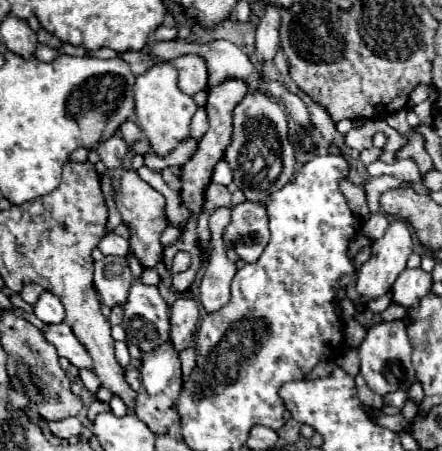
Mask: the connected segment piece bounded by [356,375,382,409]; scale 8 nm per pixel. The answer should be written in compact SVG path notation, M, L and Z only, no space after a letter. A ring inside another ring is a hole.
M356 375L356 389L358 389L358 397L360 397L360 401L364 405L368 405L372 409L380 409L382 407L382 397L378 393L374 393L374 391L368 389L368 385L362 379L362 375Z

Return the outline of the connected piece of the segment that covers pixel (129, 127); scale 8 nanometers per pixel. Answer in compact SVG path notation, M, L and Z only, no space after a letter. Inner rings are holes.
M126 121L122 127L120 127L120 135L124 141L128 141L128 145L134 145L138 139L140 139L140 129L134 121Z

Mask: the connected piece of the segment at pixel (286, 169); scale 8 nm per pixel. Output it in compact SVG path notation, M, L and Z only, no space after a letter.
M248 89L248 95L236 105L234 109L234 133L232 141L224 151L224 161L234 171L234 183L240 191L244 191L248 201L264 201L268 195L280 191L294 175L294 149L288 141L288 125L286 125L286 111L280 103L274 103L264 91Z

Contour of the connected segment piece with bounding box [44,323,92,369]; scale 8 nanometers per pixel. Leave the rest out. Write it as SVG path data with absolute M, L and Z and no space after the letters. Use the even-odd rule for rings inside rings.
M66 323L48 325L48 329L44 331L44 337L58 349L60 357L66 357L78 369L92 369L92 359L88 351L76 339L76 335L72 333L72 329Z

